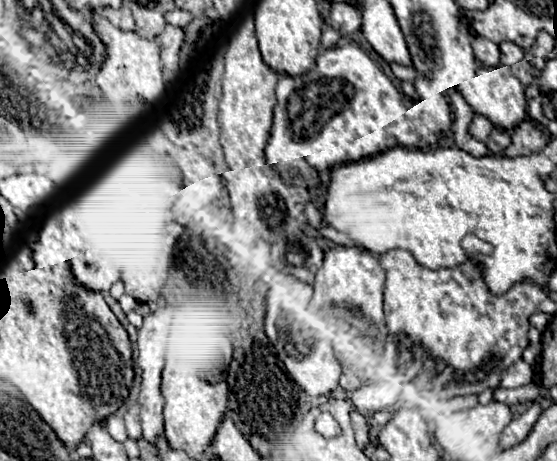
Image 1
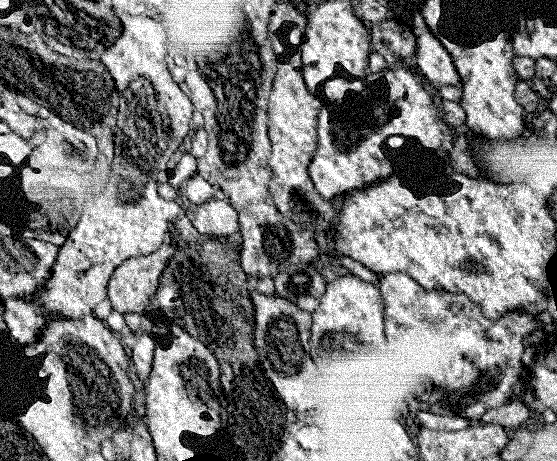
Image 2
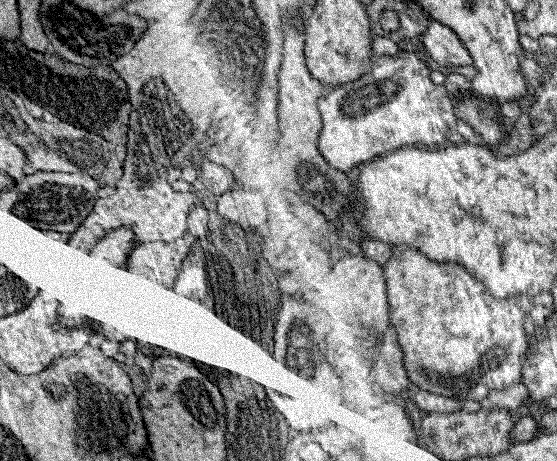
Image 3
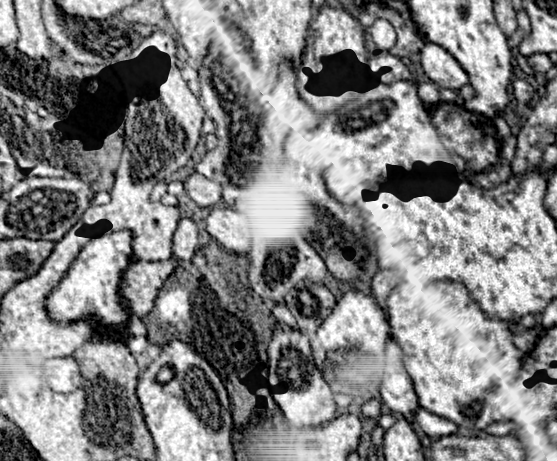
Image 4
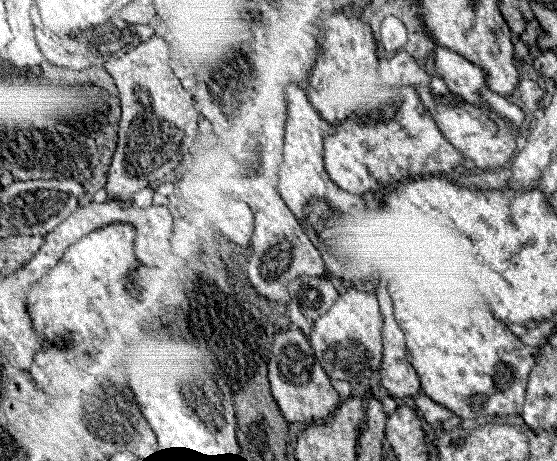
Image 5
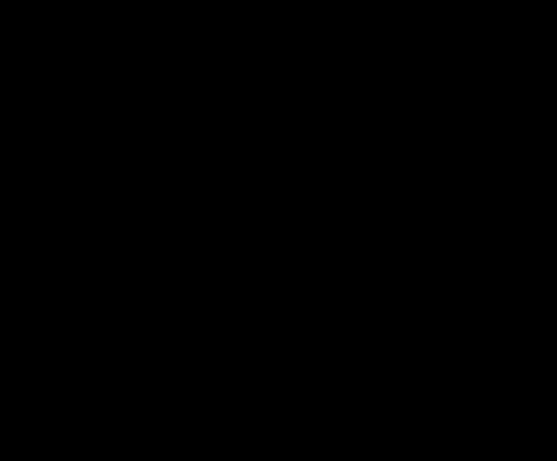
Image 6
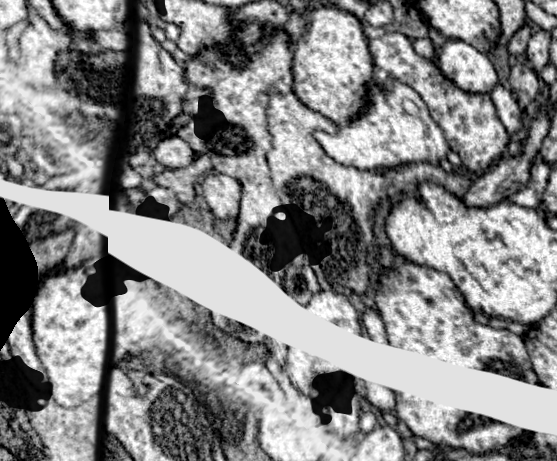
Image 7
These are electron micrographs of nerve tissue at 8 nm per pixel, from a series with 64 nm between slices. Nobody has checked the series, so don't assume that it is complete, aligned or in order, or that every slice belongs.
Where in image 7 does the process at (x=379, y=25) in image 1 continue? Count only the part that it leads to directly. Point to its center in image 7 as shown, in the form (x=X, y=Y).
(x=462, y=65)

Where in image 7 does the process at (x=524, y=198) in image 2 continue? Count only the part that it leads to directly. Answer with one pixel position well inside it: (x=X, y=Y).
(x=508, y=265)

